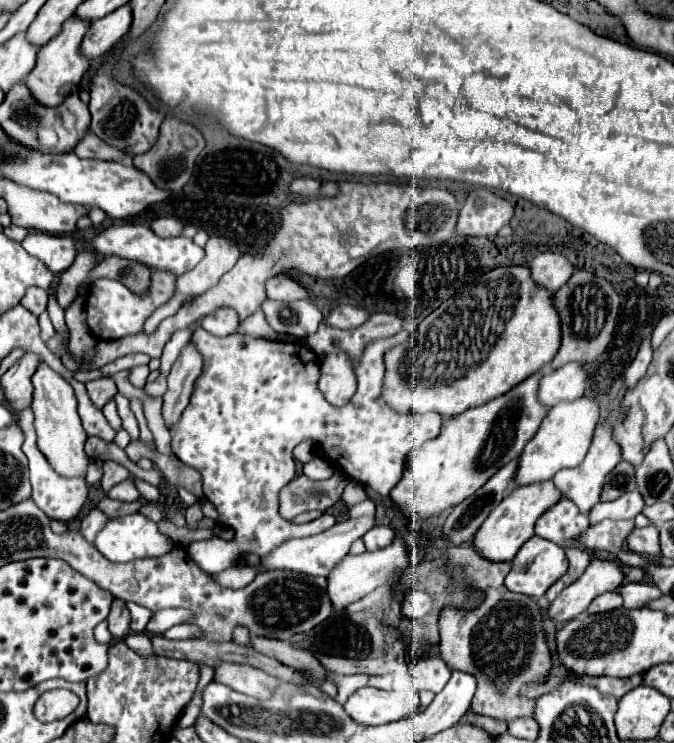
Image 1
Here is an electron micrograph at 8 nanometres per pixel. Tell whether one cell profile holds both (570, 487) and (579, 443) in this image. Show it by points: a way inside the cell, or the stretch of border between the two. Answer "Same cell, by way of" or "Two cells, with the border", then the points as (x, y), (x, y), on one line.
Two cells, with the border (553, 480), (553, 477), (559, 471), (576, 467), (583, 462), (583, 459), (589, 452), (592, 436), (601, 419)

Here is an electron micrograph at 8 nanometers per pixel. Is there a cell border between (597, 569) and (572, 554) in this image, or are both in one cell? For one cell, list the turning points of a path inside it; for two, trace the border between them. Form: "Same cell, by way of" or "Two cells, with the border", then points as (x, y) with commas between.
Two cells, with the border (551, 602), (555, 601), (565, 587), (574, 583), (583, 575), (593, 556)

